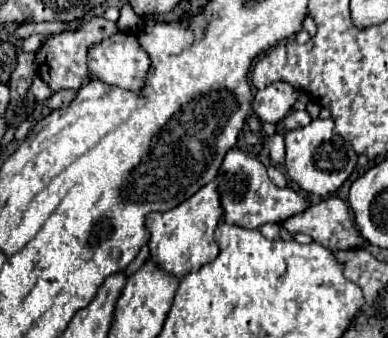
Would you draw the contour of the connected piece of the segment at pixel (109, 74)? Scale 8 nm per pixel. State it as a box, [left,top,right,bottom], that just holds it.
[87,31,151,93]

